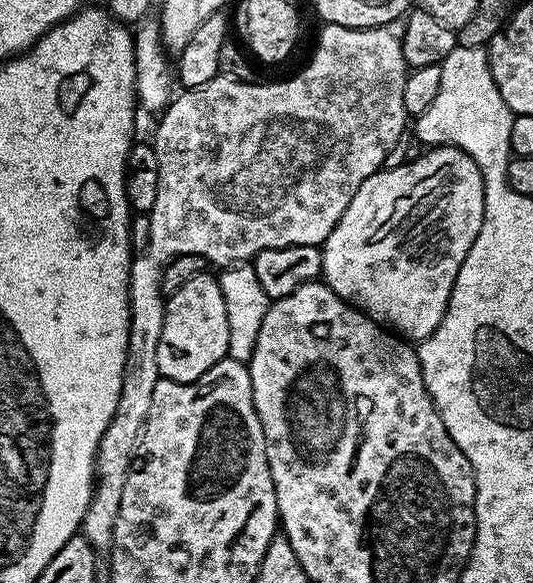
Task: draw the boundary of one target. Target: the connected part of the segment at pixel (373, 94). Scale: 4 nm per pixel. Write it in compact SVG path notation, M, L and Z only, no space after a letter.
M326 23L322 27L323 35L315 46L315 55L307 62L307 67L300 74L287 78L284 82L263 82L259 80L244 80L241 78L228 78L220 76L209 80L209 84L201 84L192 90L184 89L183 94L176 93L167 104L167 109L162 111L158 119L159 127L155 130L153 145L157 152L157 164L159 165L159 183L157 184L157 200L153 204L150 215L147 218L147 246L138 251L132 257L131 271L129 272L129 308L131 309L131 323L129 324L129 348L127 359L123 369L123 383L121 384L121 396L117 400L117 408L113 412L113 420L109 420L109 428L99 441L99 451L95 453L95 485L91 492L91 503L83 517L81 527L82 537L87 539L91 549L96 552L110 551L115 541L115 525L117 524L117 512L121 508L121 492L125 492L125 476L131 467L131 459L135 457L135 451L139 445L139 439L143 436L143 425L149 416L149 404L153 404L153 388L161 381L157 368L157 344L161 340L161 332L165 324L165 295L161 288L163 269L174 258L180 258L186 254L200 254L207 259L208 263L220 262L220 267L226 268L232 264L247 264L261 252L269 248L289 248L290 246L318 246L322 247L323 241L331 235L337 220L349 208L349 200L361 188L369 176L373 176L378 170L384 169L383 161L389 155L390 149L397 144L399 138L409 126L409 116L405 112L405 80L409 73L409 67L403 55L403 44L398 33L386 26L370 26L364 30L357 28L345 28L341 24Z

